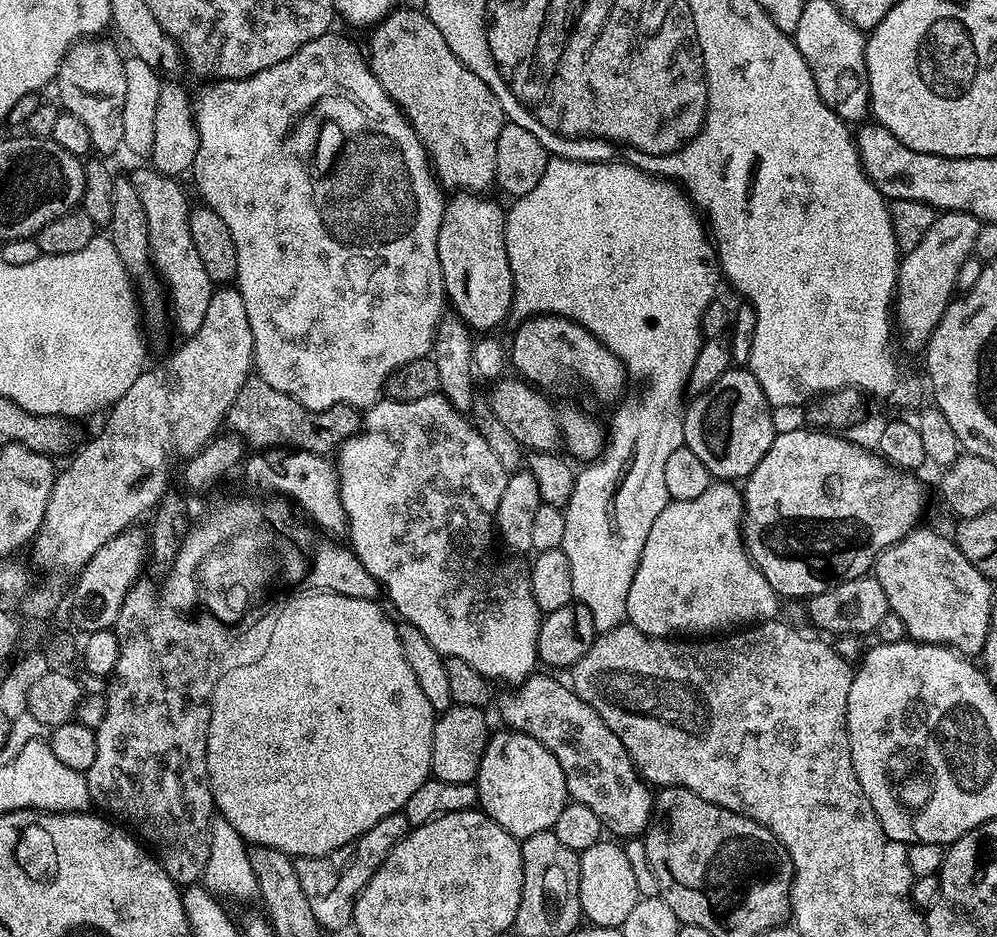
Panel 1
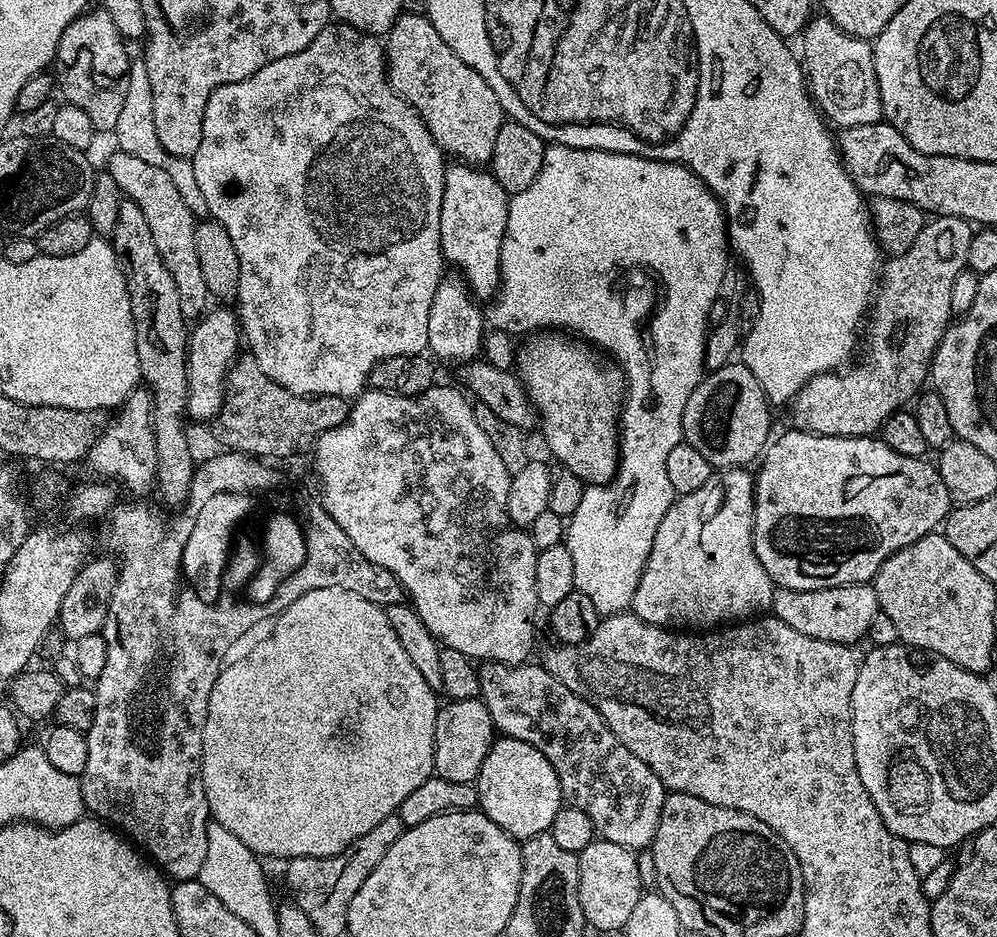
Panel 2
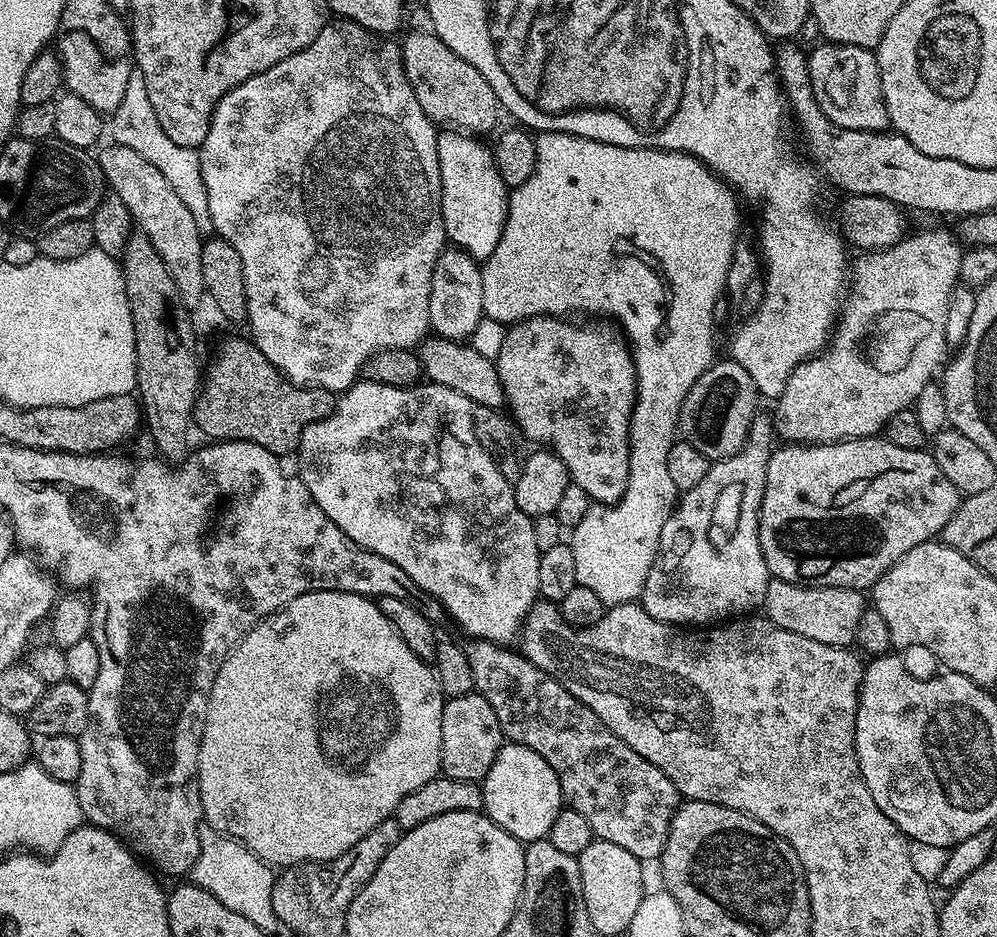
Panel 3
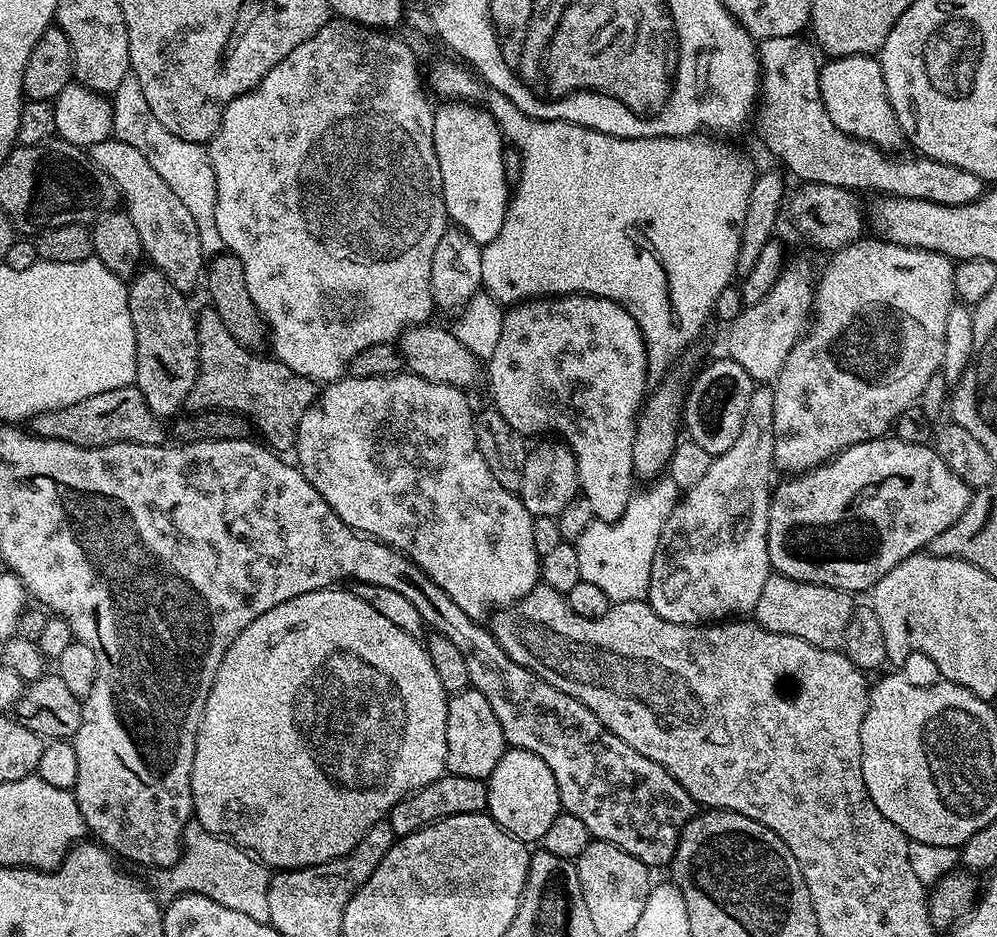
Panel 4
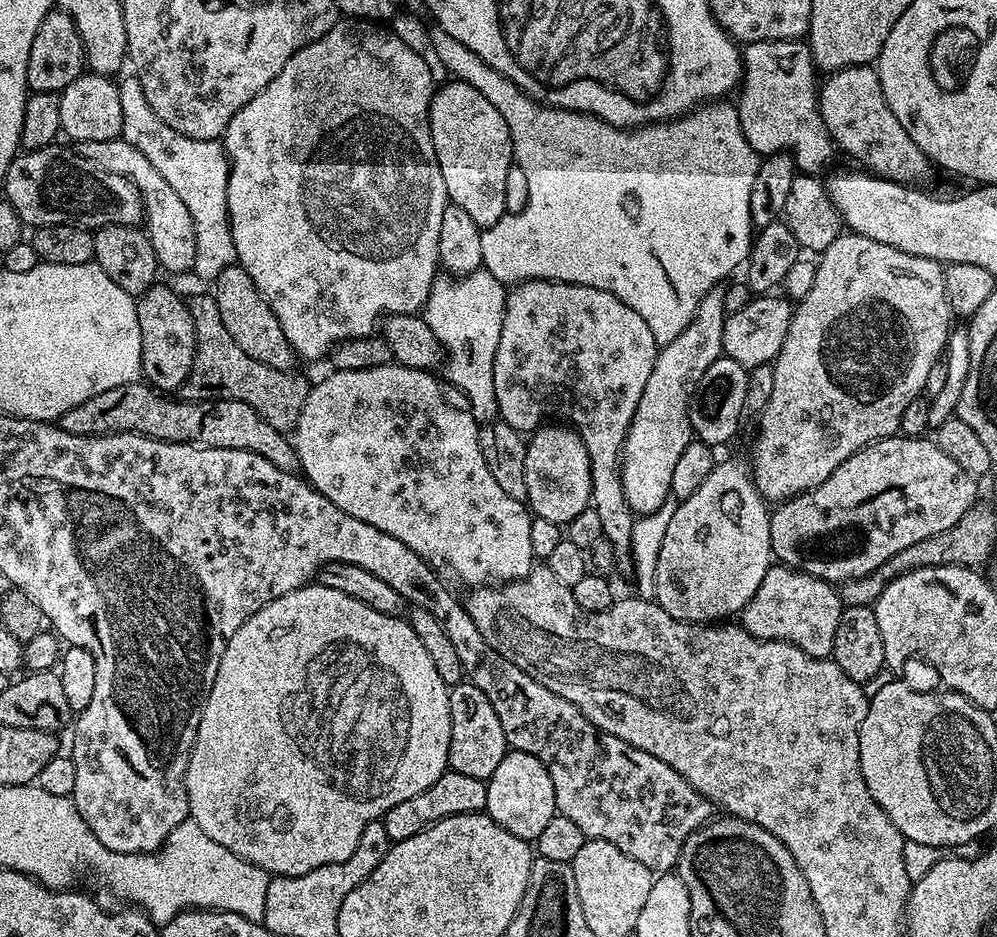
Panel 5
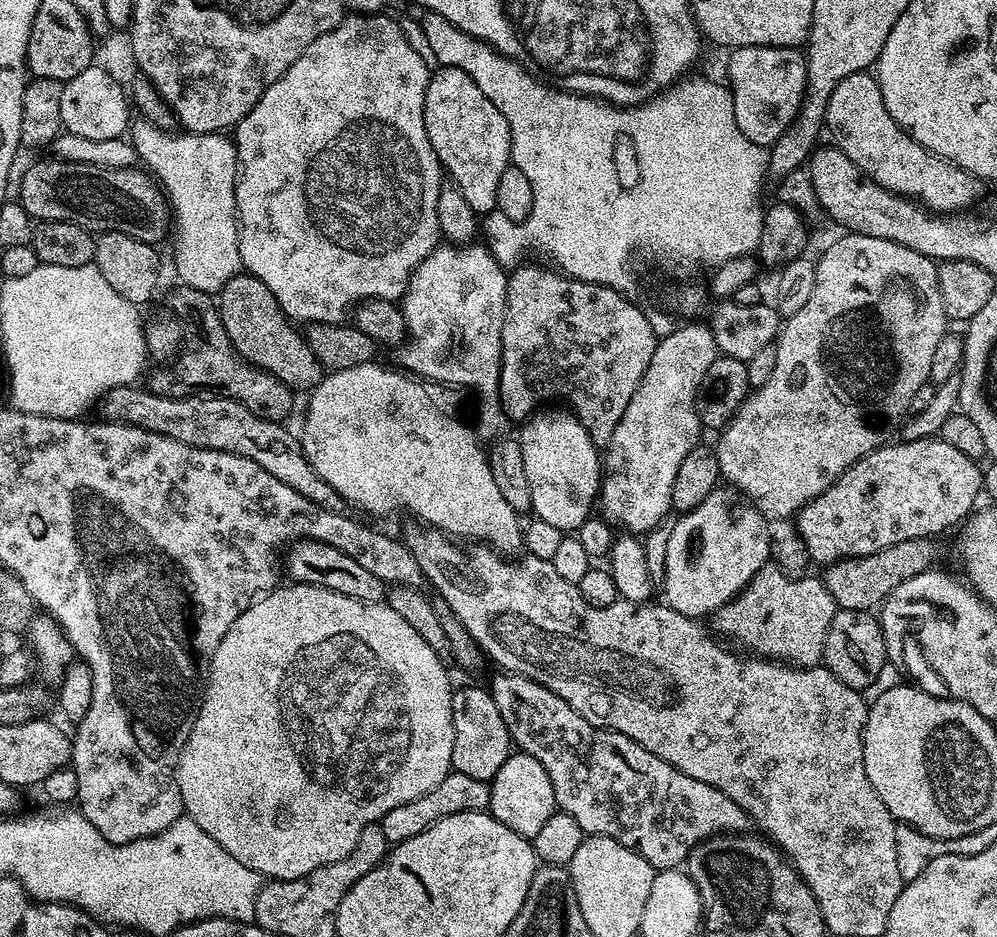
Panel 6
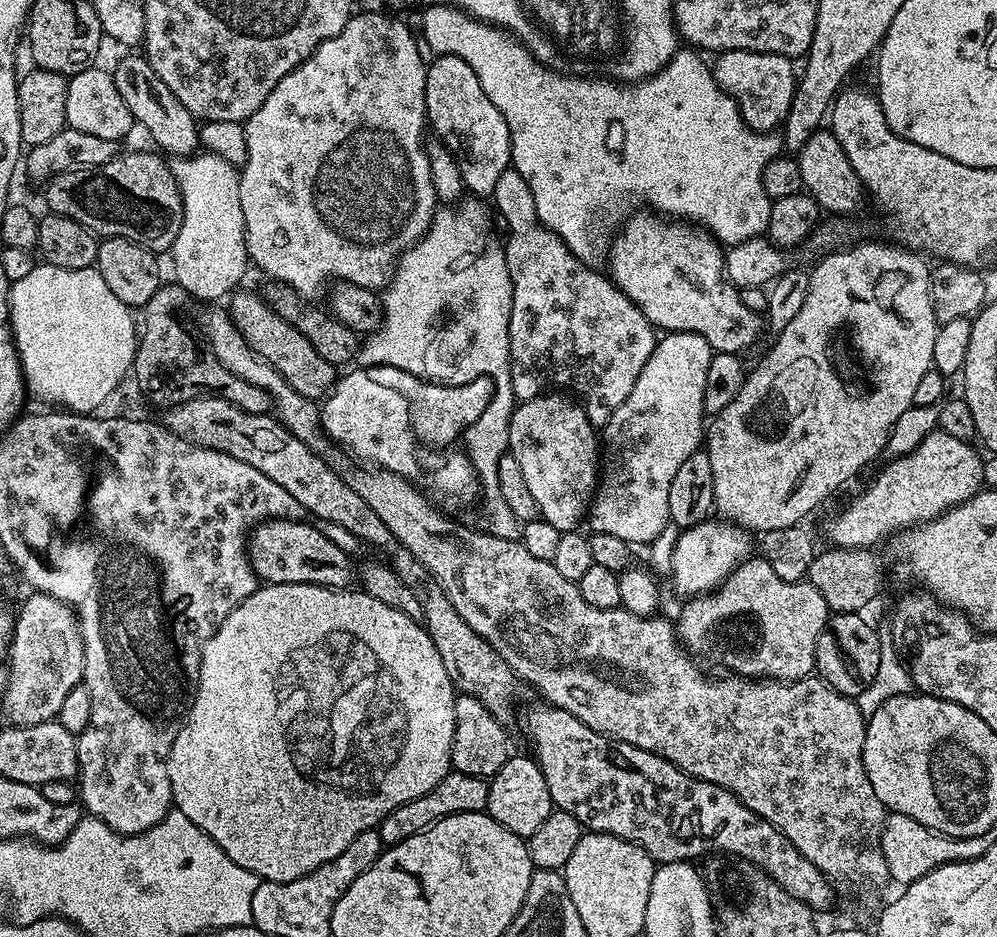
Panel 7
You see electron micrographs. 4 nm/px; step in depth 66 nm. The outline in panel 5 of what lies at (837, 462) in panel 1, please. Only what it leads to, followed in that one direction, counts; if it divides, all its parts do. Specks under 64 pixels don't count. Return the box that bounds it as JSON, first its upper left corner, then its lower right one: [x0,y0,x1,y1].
[770,434,977,586]

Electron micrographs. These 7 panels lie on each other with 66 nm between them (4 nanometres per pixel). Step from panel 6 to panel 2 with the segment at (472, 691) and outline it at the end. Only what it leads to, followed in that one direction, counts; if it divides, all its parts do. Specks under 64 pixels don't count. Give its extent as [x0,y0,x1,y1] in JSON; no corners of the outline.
[434,700,498,783]

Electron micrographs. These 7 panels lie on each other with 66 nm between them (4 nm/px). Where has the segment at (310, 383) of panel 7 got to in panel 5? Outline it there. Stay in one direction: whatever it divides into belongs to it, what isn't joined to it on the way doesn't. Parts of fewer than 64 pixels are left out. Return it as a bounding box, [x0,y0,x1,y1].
[214,263,294,371]

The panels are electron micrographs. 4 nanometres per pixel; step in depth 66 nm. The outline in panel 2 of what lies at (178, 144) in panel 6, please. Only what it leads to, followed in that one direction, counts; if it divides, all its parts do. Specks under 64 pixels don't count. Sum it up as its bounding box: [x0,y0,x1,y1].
[114,58,208,218]

